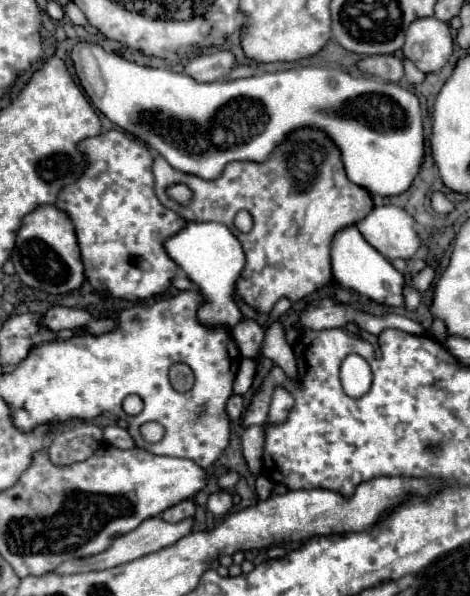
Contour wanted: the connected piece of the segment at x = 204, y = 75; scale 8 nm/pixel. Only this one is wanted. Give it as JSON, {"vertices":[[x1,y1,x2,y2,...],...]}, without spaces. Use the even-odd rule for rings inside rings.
{"vertices":[[215,51,203,57,195,57,185,65,185,73,195,81,223,81,235,67,235,55,231,51]]}

